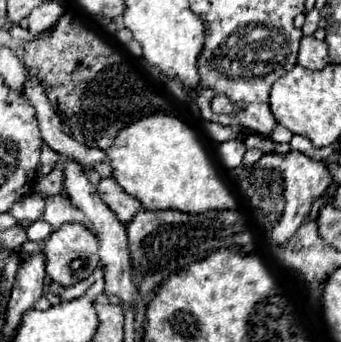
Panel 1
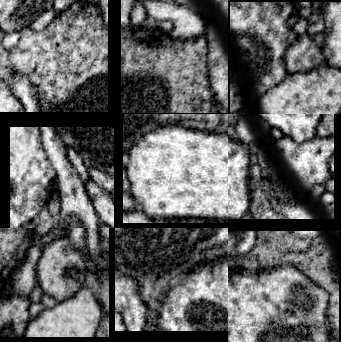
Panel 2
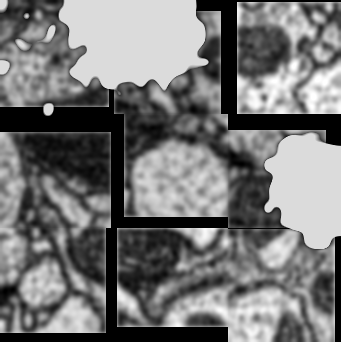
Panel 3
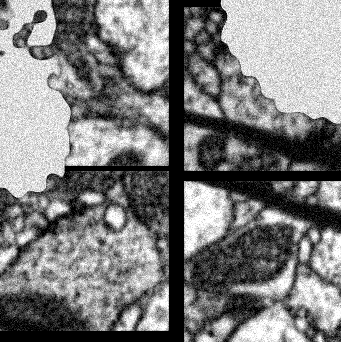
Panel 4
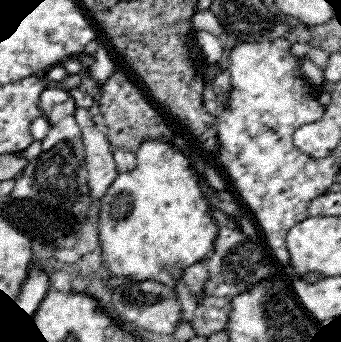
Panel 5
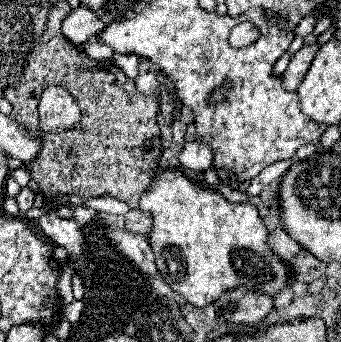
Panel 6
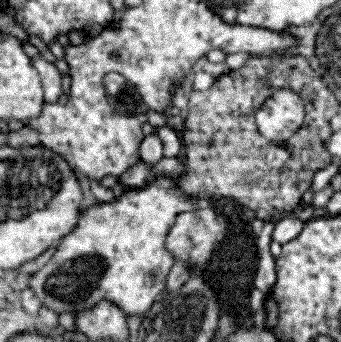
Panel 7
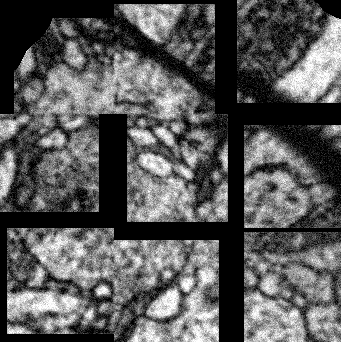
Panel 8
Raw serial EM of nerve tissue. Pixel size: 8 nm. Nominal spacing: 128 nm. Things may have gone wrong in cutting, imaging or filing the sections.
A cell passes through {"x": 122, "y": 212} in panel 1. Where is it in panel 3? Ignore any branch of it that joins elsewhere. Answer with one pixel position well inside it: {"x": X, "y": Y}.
{"x": 72, "y": 209}

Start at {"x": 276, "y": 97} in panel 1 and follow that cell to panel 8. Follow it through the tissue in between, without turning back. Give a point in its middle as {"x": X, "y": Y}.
{"x": 156, "y": 9}

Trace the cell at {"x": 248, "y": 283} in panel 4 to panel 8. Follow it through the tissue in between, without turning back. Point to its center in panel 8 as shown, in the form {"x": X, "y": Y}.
{"x": 166, "y": 305}

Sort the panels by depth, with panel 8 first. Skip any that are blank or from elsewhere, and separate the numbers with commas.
8, 7, 6, 5, 4, 3, 2, 1

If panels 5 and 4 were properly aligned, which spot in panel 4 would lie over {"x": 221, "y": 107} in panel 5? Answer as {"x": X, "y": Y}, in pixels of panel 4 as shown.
{"x": 2, "y": 249}

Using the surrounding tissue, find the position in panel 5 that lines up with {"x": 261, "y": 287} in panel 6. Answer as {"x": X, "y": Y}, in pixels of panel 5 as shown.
{"x": 151, "y": 311}

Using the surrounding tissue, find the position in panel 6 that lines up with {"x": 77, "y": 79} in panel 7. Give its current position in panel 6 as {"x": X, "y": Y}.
{"x": 263, "y": 79}

